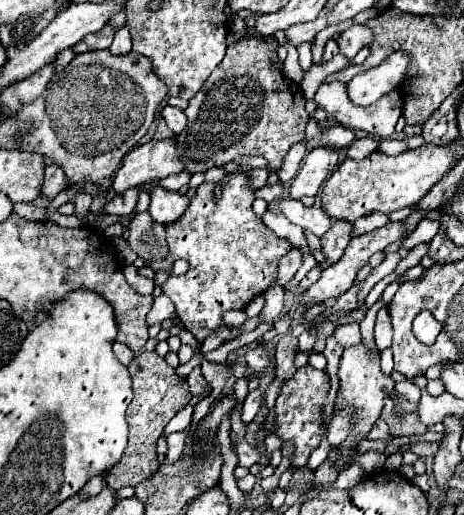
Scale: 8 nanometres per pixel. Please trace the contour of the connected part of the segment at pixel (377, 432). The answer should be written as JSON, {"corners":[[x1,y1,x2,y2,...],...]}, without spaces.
{"corners":[[378,420,378,422,372,426,372,430,364,436,364,440,378,440,378,438,390,440,390,430,388,430,386,422,382,422,382,420]]}

